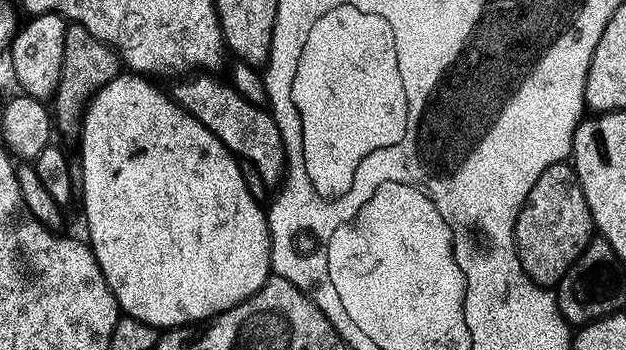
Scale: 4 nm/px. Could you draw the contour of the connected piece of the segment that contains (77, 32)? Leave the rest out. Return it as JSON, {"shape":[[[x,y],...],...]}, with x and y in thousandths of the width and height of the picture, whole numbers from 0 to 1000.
{"shape":[[[110,66],[101,123],[97,229],[86,271],[86,366],[102,389],[126,391],[134,314],[141,289],[163,246],[169,246],[182,220],[193,214],[195,174],[169,120],[150,109],[144,86],[128,69]]]}

